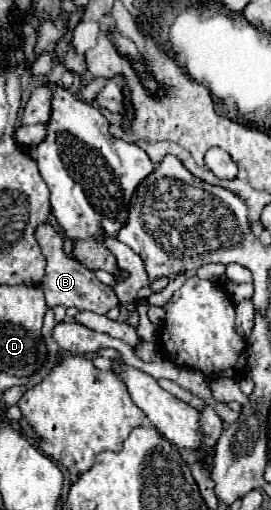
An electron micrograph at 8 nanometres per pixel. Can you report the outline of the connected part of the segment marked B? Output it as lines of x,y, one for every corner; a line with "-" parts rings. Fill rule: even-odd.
43,223
39,225
39,229
35,229
35,239
41,245
41,253
47,261
45,265
45,277
41,281
41,289
45,293
47,305
53,309
57,305
65,305
65,307
77,307
79,311
93,311
93,313
101,313
105,315
109,309
119,305
119,299
113,291
113,287
103,285
93,271
85,269
79,261
69,259
65,249
63,249
63,241
65,237
61,235
61,231
57,231
51,223

